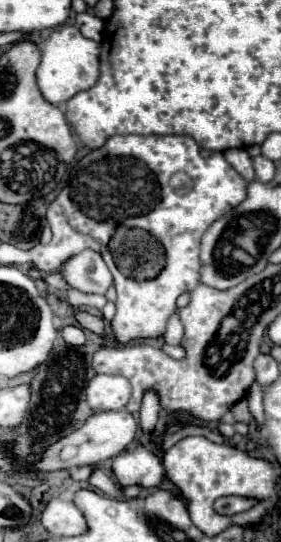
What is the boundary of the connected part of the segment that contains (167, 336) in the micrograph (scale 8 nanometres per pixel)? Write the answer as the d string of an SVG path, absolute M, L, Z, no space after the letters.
M173 313L167 321L167 327L165 327L165 333L163 333L163 339L165 343L169 345L179 345L181 343L181 337L183 337L183 325L179 321L179 315Z

